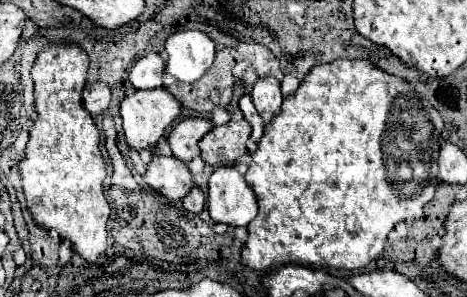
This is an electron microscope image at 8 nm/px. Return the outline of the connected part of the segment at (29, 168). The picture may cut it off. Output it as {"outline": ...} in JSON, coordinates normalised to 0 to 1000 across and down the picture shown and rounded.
{"outline":[[[94,152],[81,178],[77,212],[64,239],[73,273],[73,347],[81,401],[69,421],[64,475],[51,535],[39,549],[47,636],[56,663],[69,744],[94,778],[120,778],[128,805],[146,805],[154,845],[167,852],[184,886],[206,886],[227,845],[227,744],[236,724],[236,690],[223,663],[218,609],[227,596],[227,556],[214,522],[214,441],[206,434],[197,394],[176,360],[176,300],[184,286],[188,185],[167,152]]]}

